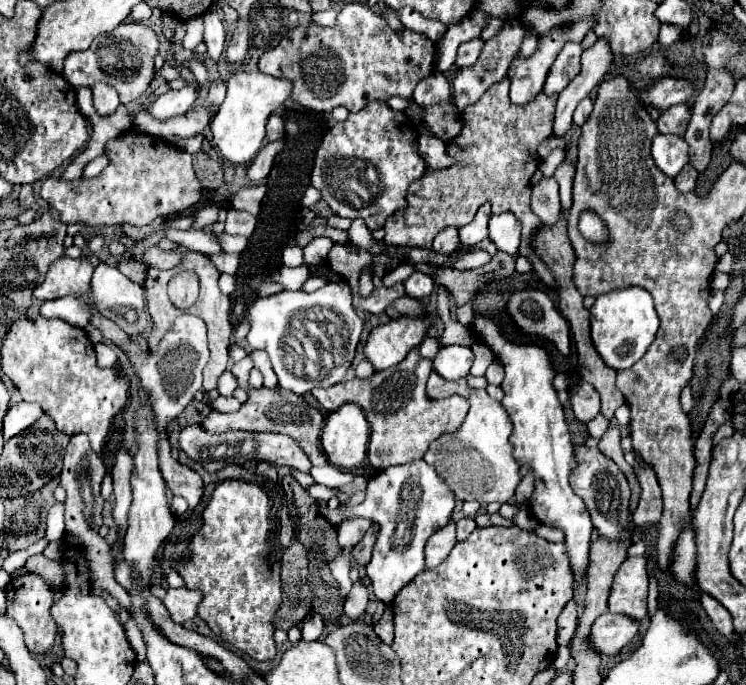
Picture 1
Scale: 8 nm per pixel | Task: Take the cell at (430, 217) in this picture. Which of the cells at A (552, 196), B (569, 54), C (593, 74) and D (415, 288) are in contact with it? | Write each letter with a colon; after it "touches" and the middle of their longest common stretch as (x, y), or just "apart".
A: touches (532, 209)
B: touches (549, 93)
C: touches (553, 114)
D: apart

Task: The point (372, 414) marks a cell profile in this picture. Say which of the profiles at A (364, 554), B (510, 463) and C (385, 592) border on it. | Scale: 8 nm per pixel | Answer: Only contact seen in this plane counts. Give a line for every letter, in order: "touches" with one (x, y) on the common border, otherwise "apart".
A: apart
B: touches (443, 398)
C: touches (400, 464)

